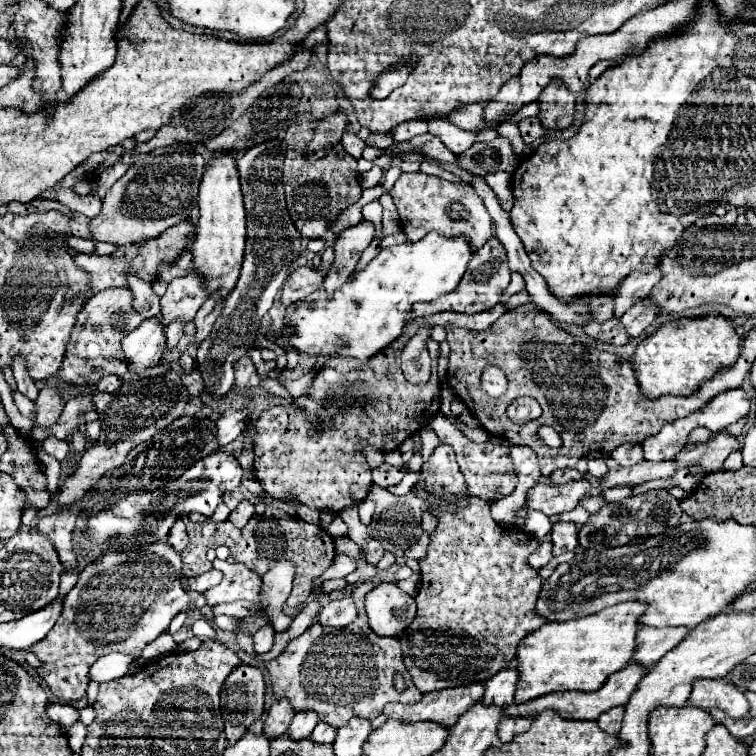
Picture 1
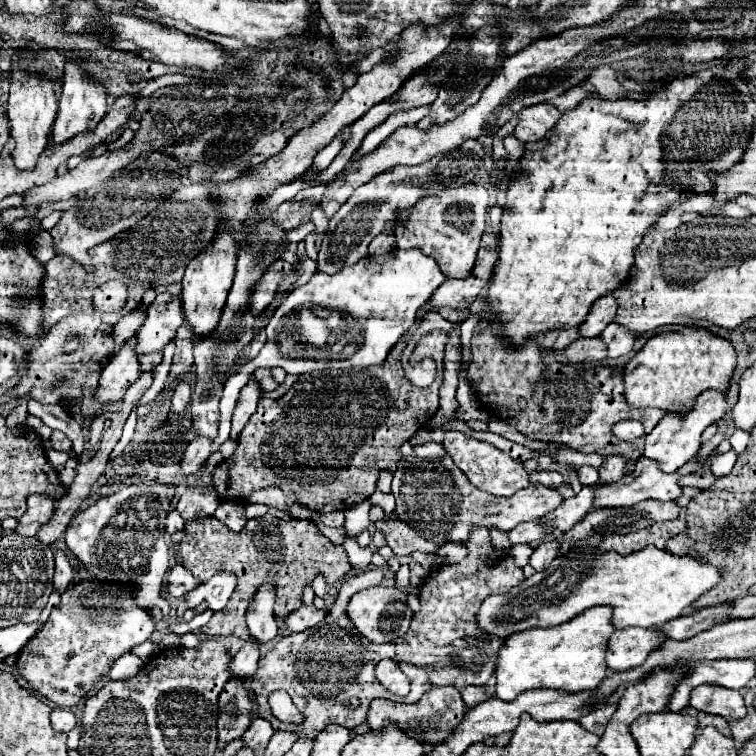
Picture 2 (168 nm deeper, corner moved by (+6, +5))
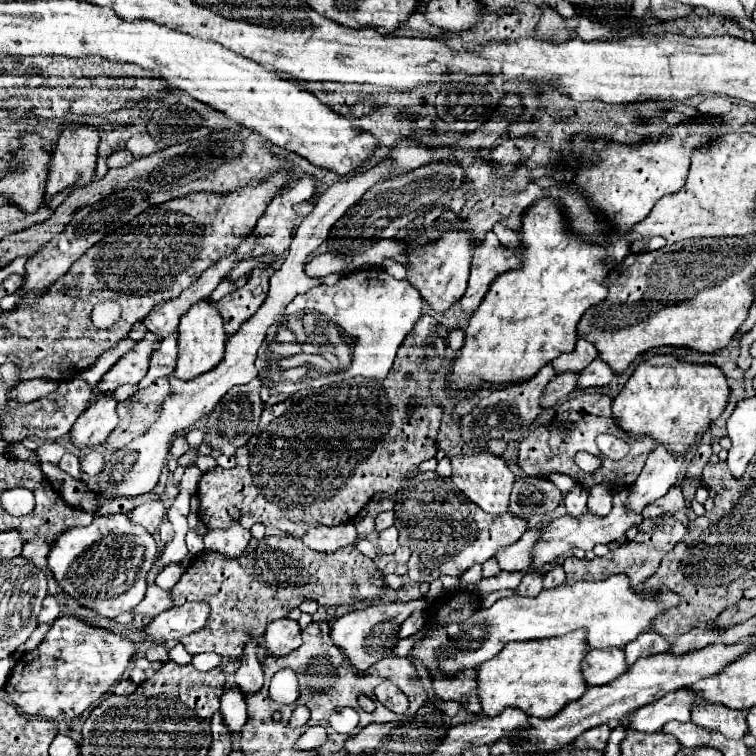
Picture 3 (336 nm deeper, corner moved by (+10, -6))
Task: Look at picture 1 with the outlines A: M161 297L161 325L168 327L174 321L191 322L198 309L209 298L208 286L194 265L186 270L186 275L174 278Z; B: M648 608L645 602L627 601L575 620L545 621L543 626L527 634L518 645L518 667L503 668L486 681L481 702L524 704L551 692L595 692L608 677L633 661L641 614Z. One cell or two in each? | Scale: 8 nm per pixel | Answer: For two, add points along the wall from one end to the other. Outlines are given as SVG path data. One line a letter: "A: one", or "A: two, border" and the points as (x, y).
A: one
B: two, border (518, 667), (519, 681), (513, 694), (515, 702)

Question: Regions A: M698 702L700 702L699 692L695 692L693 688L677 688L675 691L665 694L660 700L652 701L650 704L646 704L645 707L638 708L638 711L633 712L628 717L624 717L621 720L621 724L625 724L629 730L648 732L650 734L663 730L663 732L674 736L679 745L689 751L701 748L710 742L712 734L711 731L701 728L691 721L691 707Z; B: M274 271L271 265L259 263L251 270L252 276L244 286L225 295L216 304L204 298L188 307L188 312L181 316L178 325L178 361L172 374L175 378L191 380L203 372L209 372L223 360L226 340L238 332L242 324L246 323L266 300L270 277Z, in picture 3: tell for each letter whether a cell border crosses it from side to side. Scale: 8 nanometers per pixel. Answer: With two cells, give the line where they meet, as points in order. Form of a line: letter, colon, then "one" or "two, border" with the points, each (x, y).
A: two, border (690, 721), (670, 720), (662, 729)
B: two, border (215, 304), (222, 318), (224, 331), (229, 336)

